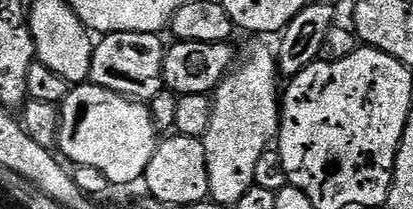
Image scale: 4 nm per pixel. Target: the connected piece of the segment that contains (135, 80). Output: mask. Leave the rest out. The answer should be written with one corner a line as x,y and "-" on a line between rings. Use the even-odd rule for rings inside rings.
107,32
95,43
94,53
92,54
92,66
90,77
93,83
104,86
108,90
112,90
116,94
126,96
130,100
136,100
139,102
150,102
153,96
158,96
161,92
164,92
164,85
162,82
162,75
164,74
164,62
166,61
166,50
168,47
167,41
162,41
163,37
156,32

